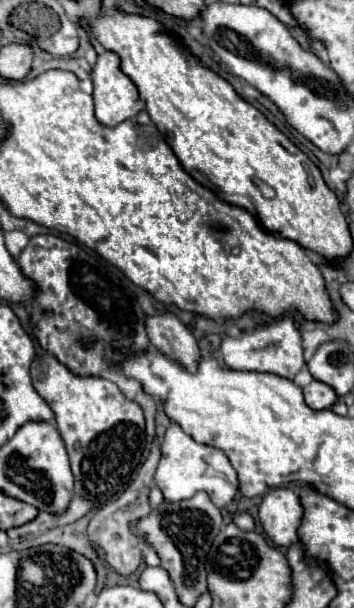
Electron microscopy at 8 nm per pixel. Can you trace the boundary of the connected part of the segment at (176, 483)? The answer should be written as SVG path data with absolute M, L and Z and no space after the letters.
M172 424L166 430L164 442L162 442L162 458L156 468L154 482L162 490L164 498L170 502L192 498L196 492L204 490L210 496L210 500L220 508L228 506L238 490L236 470L232 468L226 454L218 448L194 442L178 424Z

